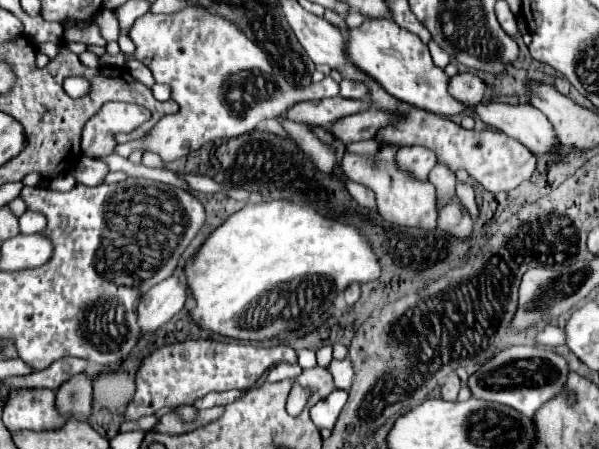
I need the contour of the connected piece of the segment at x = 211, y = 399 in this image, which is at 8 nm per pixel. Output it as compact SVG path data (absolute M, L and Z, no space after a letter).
M231 390L231 392L217 392L217 394L207 394L205 398L199 398L199 402L195 402L193 406L195 406L197 410L201 410L201 408L211 408L211 406L225 406L225 404L229 404L229 402L237 400L241 394L243 394L241 390Z

